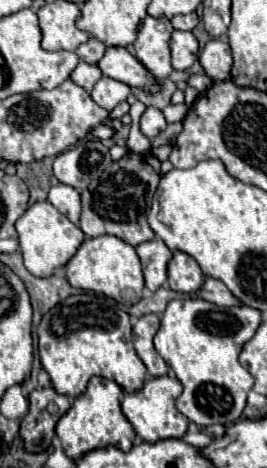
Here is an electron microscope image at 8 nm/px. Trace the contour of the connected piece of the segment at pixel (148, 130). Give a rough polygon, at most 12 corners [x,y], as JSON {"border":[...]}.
{"border":[[147,107],[141,117],[141,133],[153,139],[165,127],[163,113]]}

